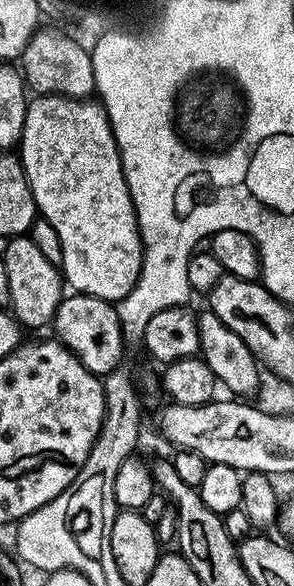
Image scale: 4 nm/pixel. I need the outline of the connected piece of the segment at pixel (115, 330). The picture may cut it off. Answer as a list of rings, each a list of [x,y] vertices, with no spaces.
[[[81,294],[67,295],[58,304],[53,328],[53,335],[95,376],[103,378],[123,363],[122,327],[118,309],[111,301]]]

